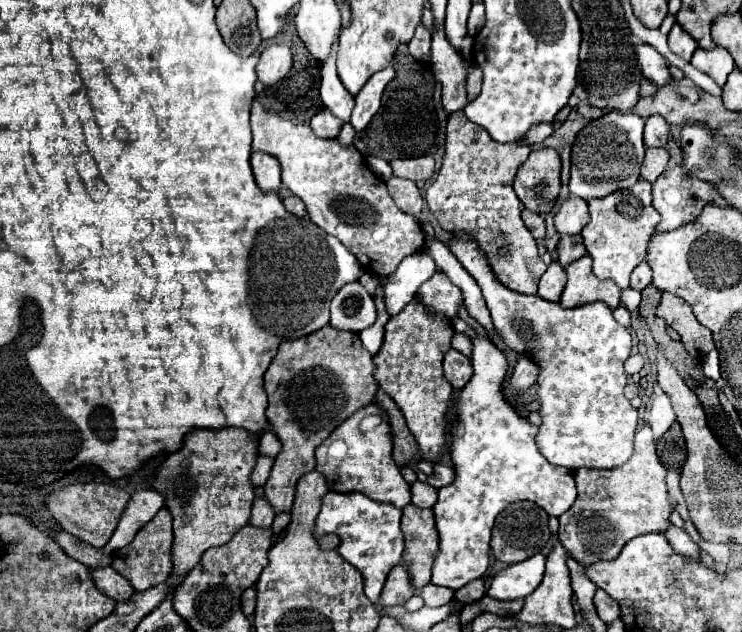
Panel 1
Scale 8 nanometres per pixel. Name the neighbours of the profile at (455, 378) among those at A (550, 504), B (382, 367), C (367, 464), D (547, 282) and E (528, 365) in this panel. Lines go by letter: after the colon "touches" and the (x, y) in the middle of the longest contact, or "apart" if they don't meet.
A: touches (472, 373)
B: touches (443, 370)
C: apart
D: apart
E: apart

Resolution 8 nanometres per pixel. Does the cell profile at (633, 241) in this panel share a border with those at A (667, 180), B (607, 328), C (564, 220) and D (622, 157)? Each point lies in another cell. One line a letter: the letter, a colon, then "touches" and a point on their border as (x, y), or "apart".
A: touches (655, 208)
B: apart
C: touches (589, 217)
D: touches (613, 191)

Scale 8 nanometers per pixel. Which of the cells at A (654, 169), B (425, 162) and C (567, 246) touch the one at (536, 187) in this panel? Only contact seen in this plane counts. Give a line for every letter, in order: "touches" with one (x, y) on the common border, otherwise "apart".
A: apart
B: apart
C: apart

